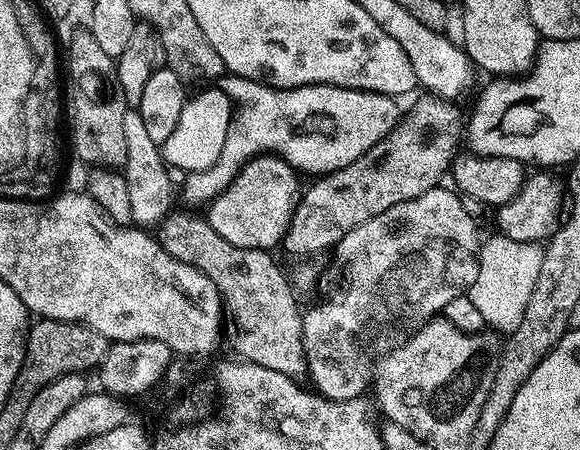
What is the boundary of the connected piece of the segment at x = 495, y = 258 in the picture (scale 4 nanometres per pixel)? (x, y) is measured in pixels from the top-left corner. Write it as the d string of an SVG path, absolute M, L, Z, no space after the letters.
M495 235L480 246L478 279L474 279L467 296L474 299L485 326L501 335L510 335L522 323L526 303L530 303L530 291L538 283L538 267L542 267L544 250L530 241L514 241L503 235Z

